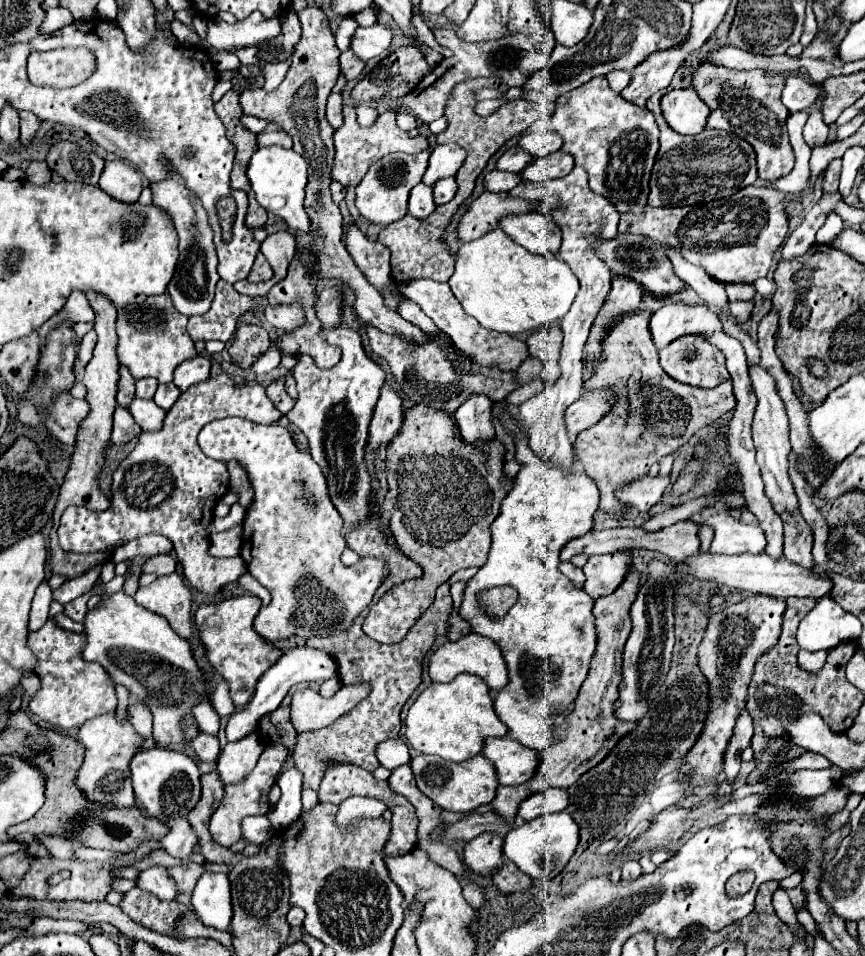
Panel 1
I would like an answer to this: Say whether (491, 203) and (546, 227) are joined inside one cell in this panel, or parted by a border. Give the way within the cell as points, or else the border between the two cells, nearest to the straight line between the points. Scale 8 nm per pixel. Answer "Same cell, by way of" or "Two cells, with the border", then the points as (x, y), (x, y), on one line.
Two cells, with the border (498, 227), (498, 220), (502, 216), (510, 214), (525, 214), (534, 210)

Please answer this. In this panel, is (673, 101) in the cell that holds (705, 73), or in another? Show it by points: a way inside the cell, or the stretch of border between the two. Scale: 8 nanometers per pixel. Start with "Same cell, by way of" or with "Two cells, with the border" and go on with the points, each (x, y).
Two cells, with the border (692, 88), (698, 93), (698, 96), (708, 105), (708, 108), (710, 109), (710, 113), (707, 119), (707, 127)

